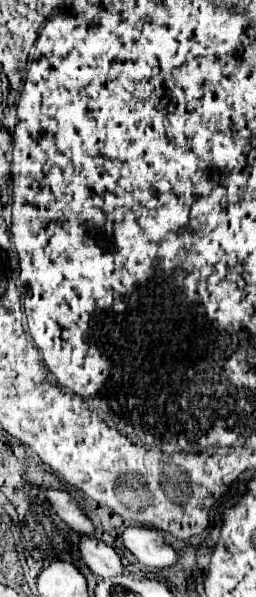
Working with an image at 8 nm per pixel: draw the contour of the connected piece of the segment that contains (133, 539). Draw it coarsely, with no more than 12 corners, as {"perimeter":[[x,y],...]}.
{"perimeter":[[130,525],[126,549],[150,569],[174,567],[176,549],[160,531]]}

